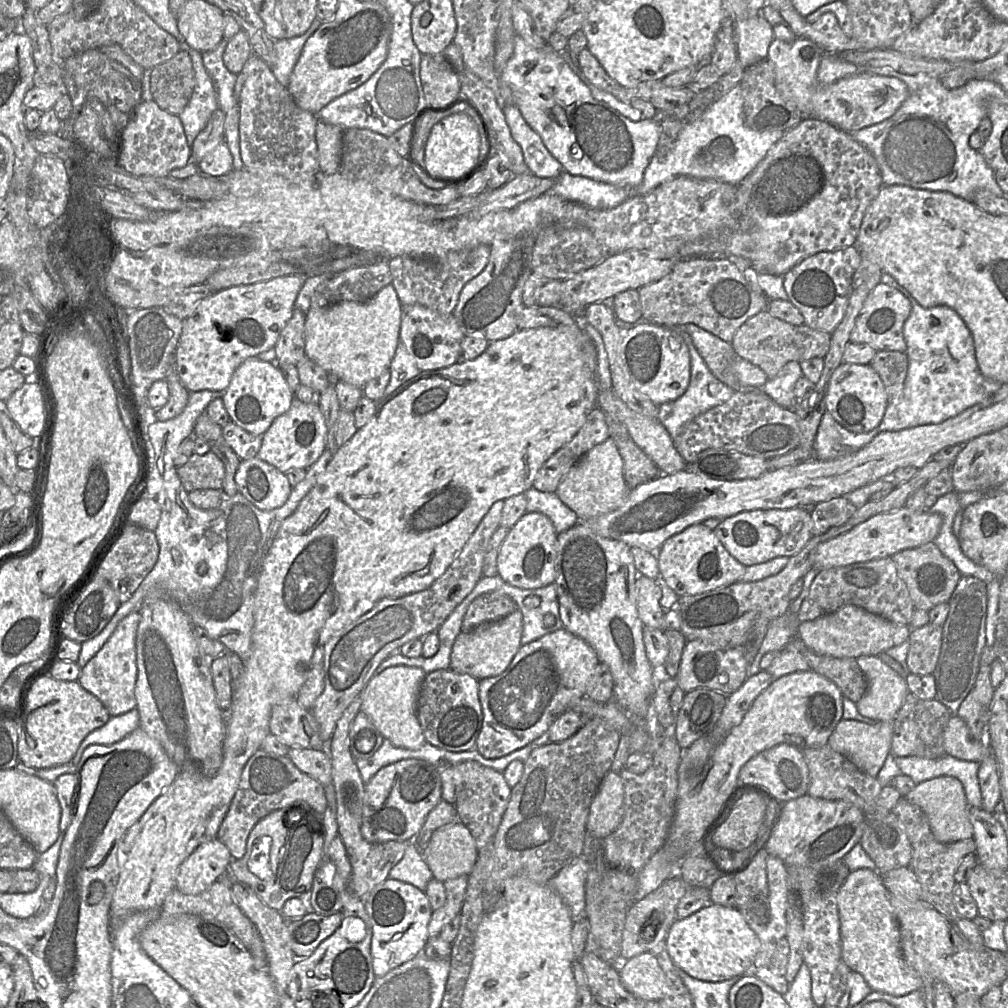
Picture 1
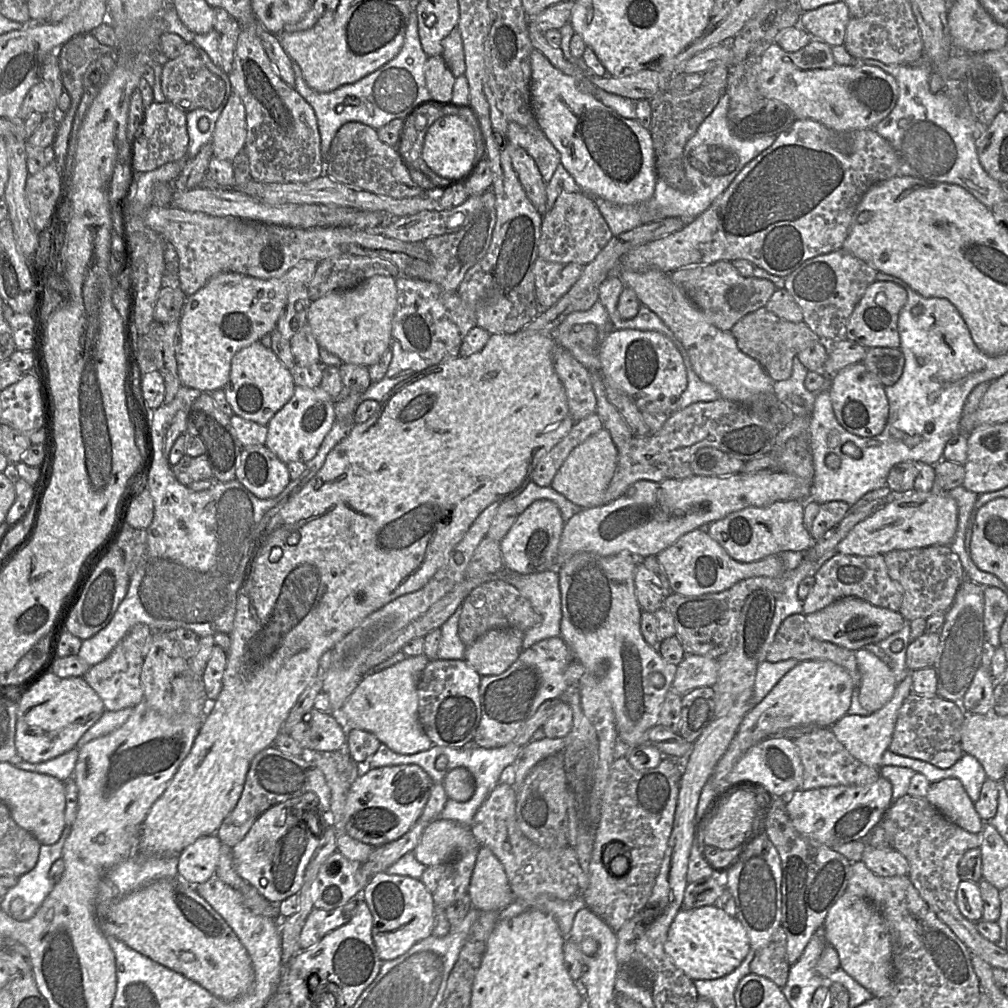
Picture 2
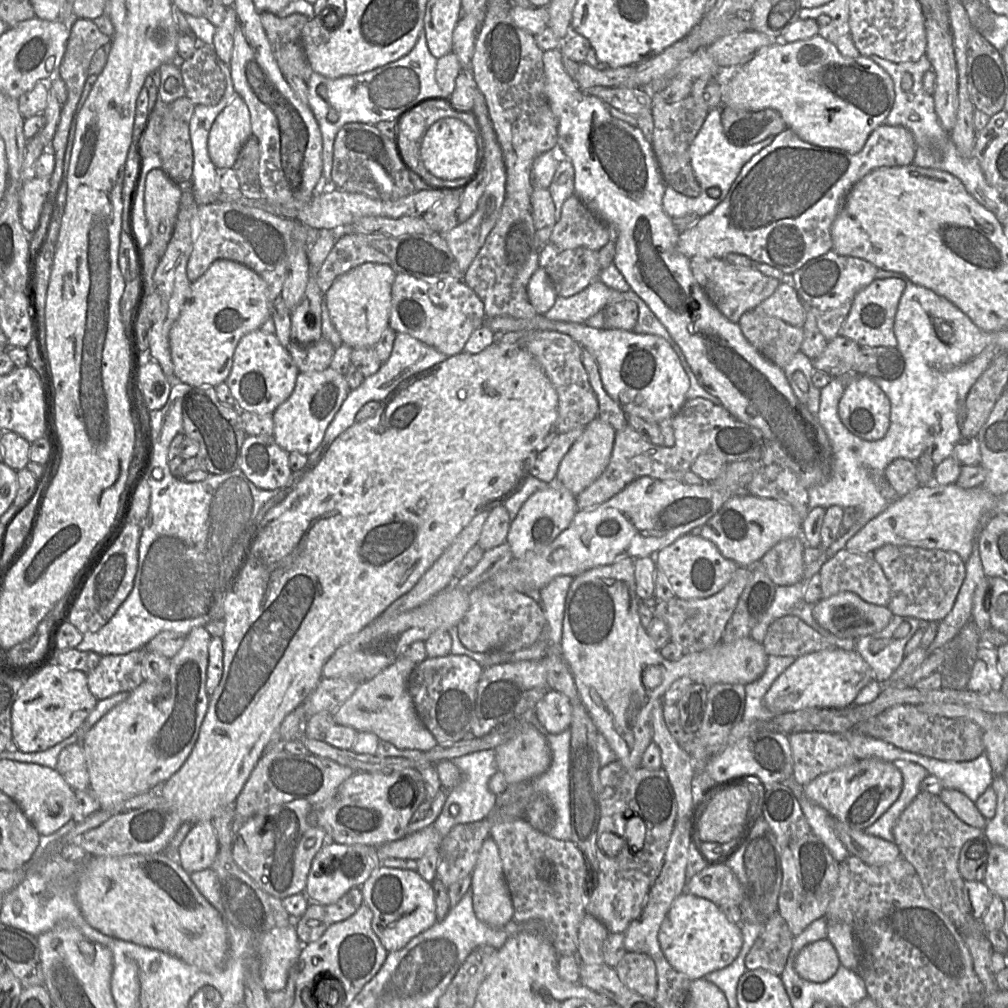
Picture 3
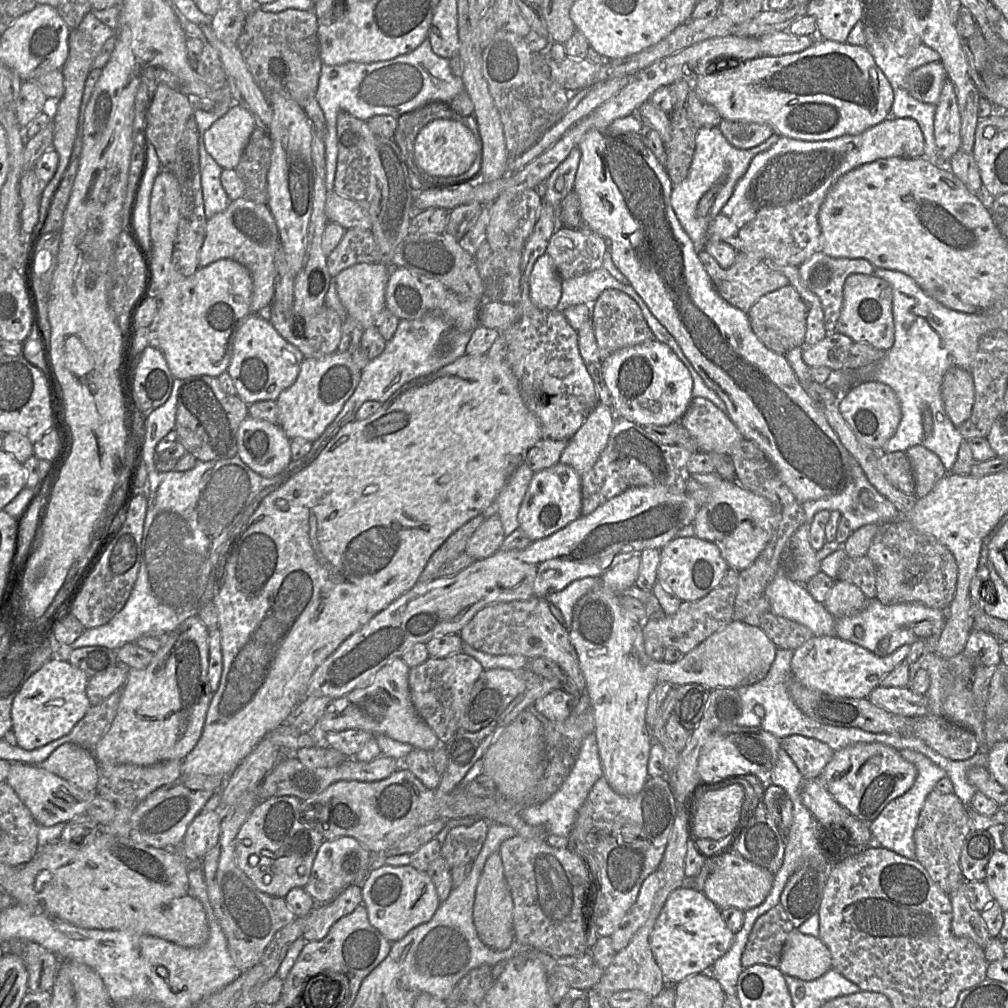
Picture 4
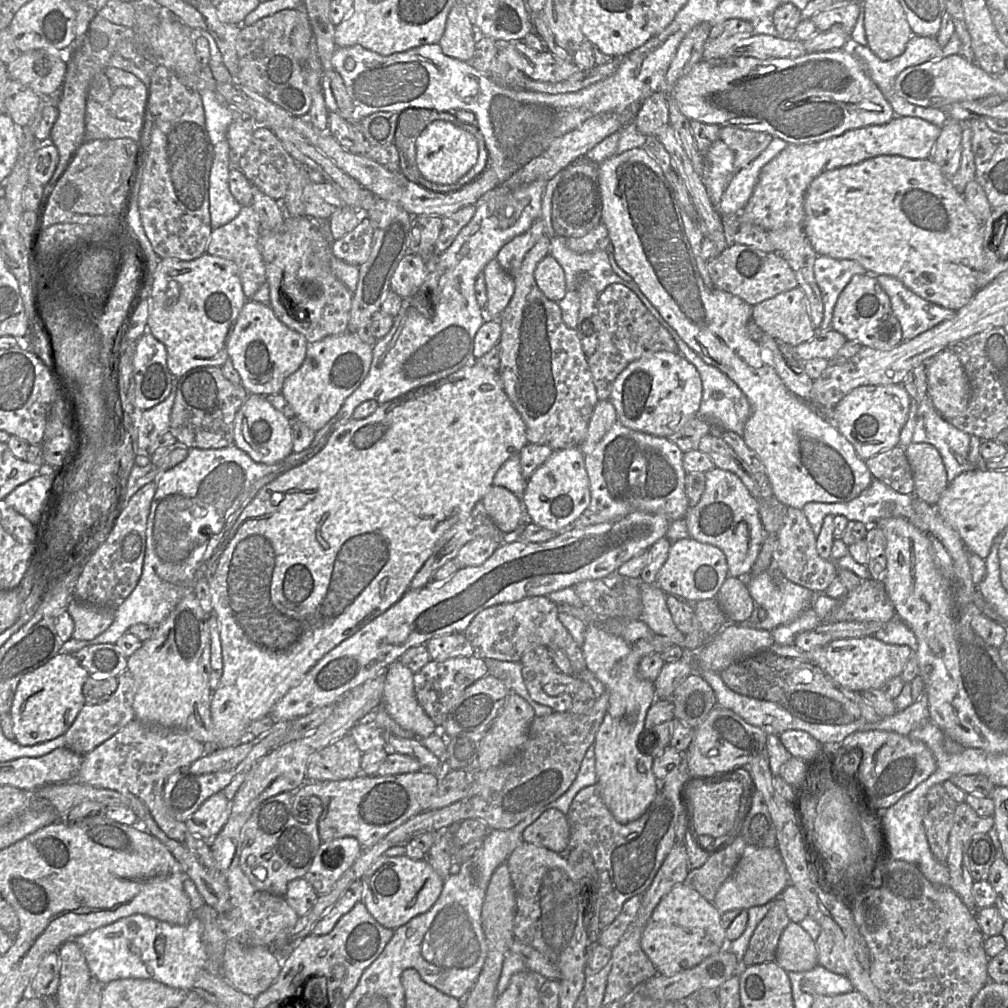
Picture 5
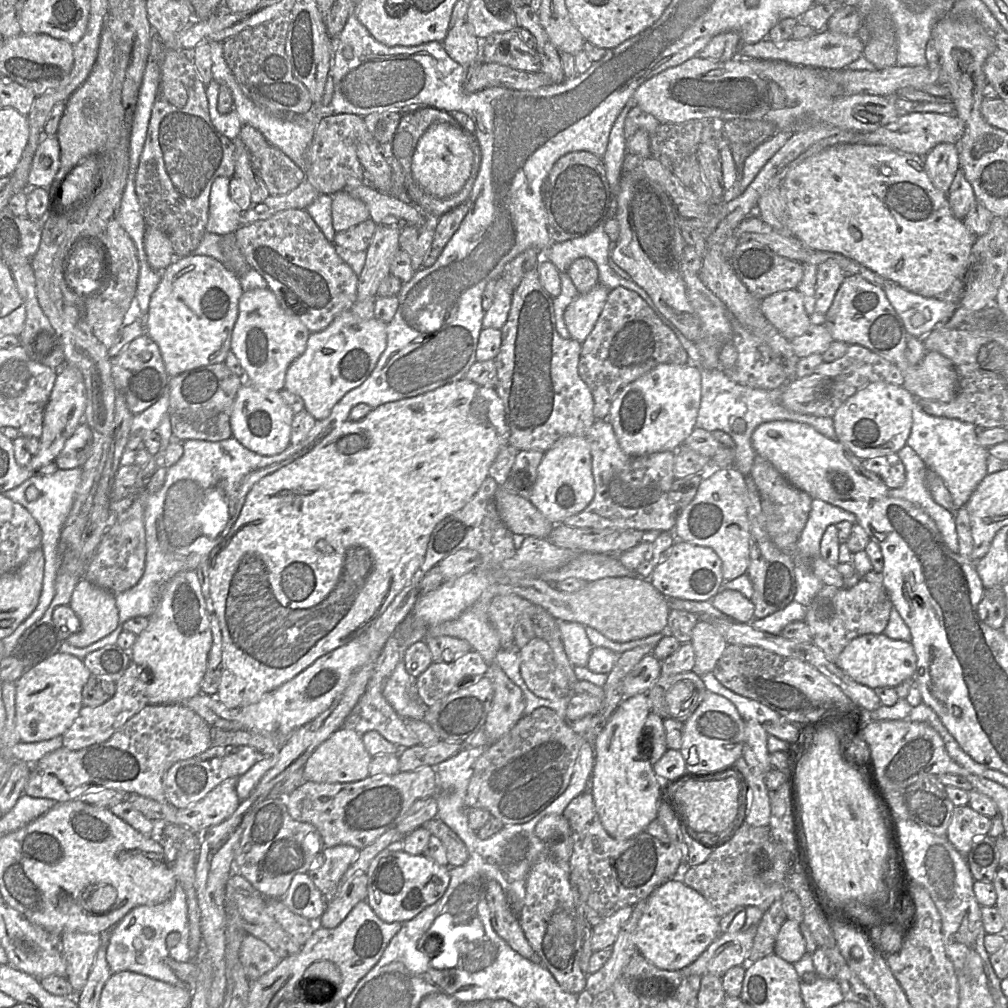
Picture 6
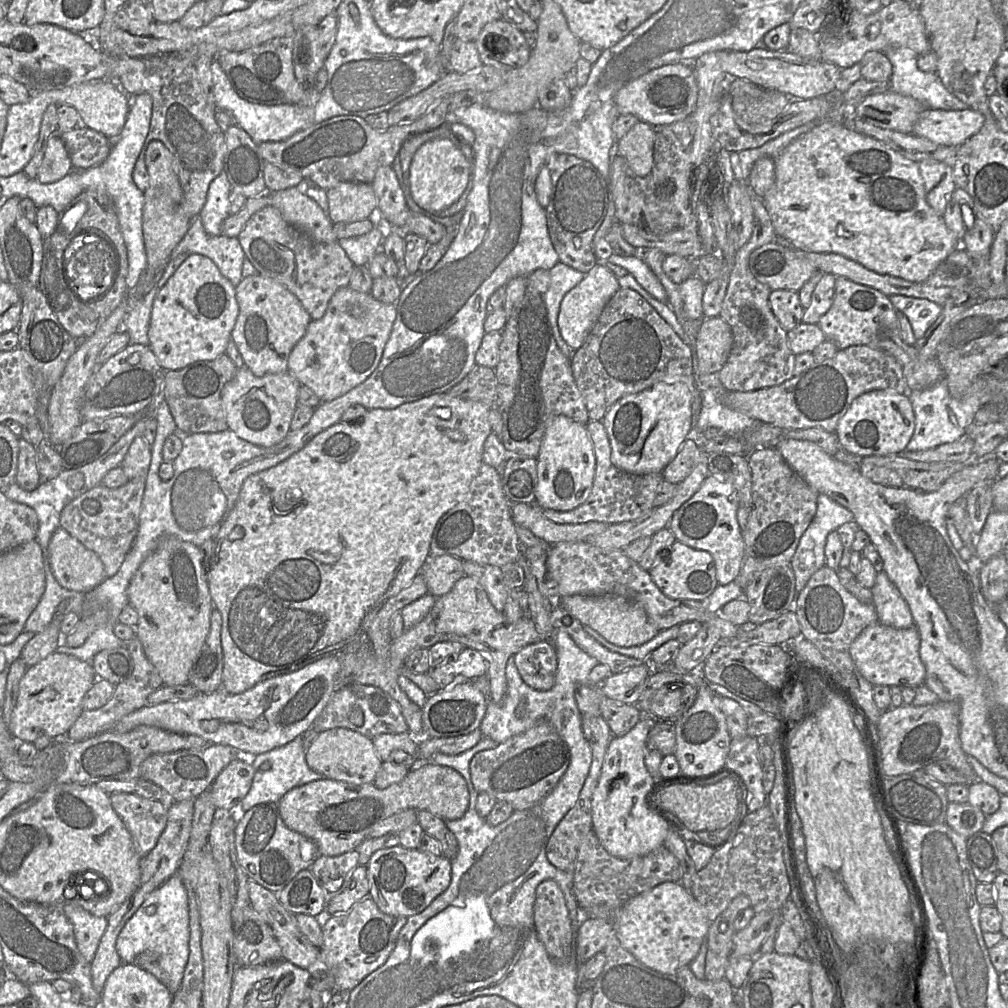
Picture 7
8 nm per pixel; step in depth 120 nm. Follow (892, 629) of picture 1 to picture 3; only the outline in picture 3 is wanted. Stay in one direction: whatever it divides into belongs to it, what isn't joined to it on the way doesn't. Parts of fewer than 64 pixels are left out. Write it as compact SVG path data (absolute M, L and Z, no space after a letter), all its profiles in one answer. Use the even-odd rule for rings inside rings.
M846 591L821 599L813 605L812 615L822 628L832 634L840 638L857 639L882 631L894 614L887 606L868 603L856 593Z

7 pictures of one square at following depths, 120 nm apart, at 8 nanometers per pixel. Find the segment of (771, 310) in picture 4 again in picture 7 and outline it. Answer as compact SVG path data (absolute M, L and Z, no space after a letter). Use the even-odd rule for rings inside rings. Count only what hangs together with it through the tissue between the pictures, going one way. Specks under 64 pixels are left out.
M777 289L769 294L770 308L782 328L788 333L802 323L804 308L797 291Z

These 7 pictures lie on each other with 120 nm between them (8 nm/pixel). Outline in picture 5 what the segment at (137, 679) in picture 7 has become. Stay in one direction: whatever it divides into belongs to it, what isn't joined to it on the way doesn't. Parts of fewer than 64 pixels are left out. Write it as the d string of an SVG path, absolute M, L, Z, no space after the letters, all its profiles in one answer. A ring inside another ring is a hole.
M126 669L117 677L118 686L112 696L97 705L85 704L75 721L64 734L65 747L79 755L85 755L116 735L129 722L135 719L133 702L136 685L132 674Z

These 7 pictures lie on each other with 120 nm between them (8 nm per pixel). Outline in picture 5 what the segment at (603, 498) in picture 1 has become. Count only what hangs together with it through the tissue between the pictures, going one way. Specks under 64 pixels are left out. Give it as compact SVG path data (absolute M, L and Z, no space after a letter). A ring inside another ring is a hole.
M599 400L589 421L585 440L579 448L589 454L618 420L617 412L610 400Z

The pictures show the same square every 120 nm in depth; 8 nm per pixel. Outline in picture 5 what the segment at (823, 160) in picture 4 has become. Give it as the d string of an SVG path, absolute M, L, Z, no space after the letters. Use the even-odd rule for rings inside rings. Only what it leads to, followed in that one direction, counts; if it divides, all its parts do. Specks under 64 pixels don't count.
M894 116L886 124L849 130L819 142L788 144L761 169L753 192L739 216L765 231L803 227L805 194L811 182L821 173L880 155L931 159L940 132L940 127L921 118Z

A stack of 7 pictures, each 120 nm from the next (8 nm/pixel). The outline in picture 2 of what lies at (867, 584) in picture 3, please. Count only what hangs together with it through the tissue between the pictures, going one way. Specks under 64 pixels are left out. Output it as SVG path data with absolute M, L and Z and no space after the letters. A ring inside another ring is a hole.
M837 552L816 572L815 584L803 601L802 613L809 615L845 597L856 597L874 606L899 612L903 592L889 576L884 555L857 556Z

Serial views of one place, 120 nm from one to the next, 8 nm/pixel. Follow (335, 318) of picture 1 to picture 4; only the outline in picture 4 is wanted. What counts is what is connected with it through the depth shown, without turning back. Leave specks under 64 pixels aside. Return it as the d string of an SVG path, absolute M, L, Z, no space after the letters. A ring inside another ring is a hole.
M359 263L342 270L334 281L347 316L358 321L364 329L376 324L385 308L385 293L391 268L382 263Z

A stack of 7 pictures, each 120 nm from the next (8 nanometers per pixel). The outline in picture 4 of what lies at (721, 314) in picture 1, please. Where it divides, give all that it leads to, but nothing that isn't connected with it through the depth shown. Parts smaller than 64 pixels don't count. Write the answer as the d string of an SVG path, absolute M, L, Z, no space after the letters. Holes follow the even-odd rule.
M706 250L698 251L698 258L719 295L745 313L748 313L763 295L789 285L785 275L771 269L763 259L748 253L738 252L735 262L729 268L722 268Z

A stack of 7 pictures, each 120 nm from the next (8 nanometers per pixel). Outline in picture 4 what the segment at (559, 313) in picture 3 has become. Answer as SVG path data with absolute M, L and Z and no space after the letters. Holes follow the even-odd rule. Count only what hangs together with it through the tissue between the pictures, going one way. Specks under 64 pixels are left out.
M603 267L590 273L562 280L562 294L556 310L563 312L577 304L592 305L607 289L619 290L630 296L635 302L644 301L635 289L618 282Z

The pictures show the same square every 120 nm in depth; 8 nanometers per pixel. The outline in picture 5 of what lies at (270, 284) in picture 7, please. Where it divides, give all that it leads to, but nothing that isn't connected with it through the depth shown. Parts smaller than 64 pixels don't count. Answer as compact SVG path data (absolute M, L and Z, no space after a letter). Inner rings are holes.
M246 300L227 342L227 353L247 392L265 397L281 393L284 380L303 363L308 344L302 334L278 319L269 305Z

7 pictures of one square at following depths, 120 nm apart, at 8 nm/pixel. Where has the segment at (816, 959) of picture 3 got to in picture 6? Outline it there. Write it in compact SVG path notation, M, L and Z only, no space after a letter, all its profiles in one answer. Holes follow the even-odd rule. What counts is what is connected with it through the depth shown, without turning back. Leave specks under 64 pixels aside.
M786 920L776 938L774 953L788 963L795 964L807 953L800 924Z

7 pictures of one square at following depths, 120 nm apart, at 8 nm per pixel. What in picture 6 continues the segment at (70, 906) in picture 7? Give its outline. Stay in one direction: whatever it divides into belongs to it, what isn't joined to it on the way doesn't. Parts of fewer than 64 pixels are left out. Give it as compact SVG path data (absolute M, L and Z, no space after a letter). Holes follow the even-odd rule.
M65 932L61 937L61 951L67 964L66 978L74 990L74 997L87 982L101 942L101 934Z

